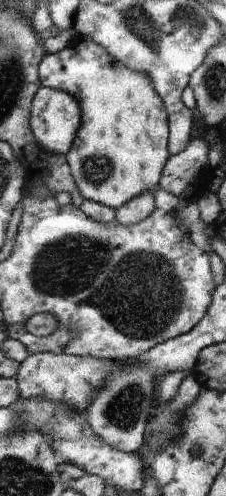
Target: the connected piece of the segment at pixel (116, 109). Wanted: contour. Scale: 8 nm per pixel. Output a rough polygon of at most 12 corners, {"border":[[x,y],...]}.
{"border":[[79,35],[40,86],[79,101],[66,161],[117,210],[159,189],[168,116],[147,75]]}

